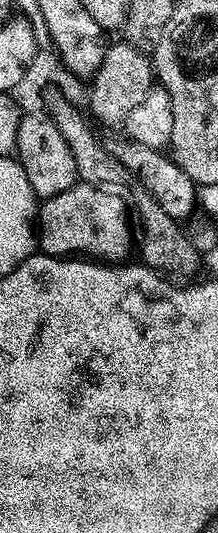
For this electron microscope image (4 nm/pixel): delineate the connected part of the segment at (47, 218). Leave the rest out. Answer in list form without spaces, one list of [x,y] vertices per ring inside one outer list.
[[[79,181],[72,189],[64,189],[64,193],[54,195],[39,206],[36,216],[36,243],[47,255],[93,257],[110,265],[121,264],[130,247],[132,251],[132,223],[128,218],[128,204],[121,195],[109,189]]]

